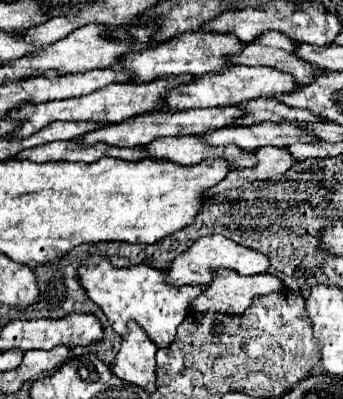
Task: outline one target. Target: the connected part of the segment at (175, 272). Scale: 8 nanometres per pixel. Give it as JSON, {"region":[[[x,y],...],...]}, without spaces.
{"region":[[[214,234],[214,236],[204,236],[204,238],[198,238],[194,246],[190,246],[182,256],[178,256],[168,268],[166,268],[166,274],[168,274],[168,280],[170,284],[194,284],[194,286],[206,286],[214,280],[214,270],[218,268],[230,268],[230,270],[236,270],[240,272],[242,276],[254,276],[254,274],[264,274],[268,272],[270,268],[270,258],[262,252],[256,252],[252,248],[246,248],[246,246],[240,246],[236,244],[234,240],[226,238],[226,236],[220,236],[220,234]]]}

